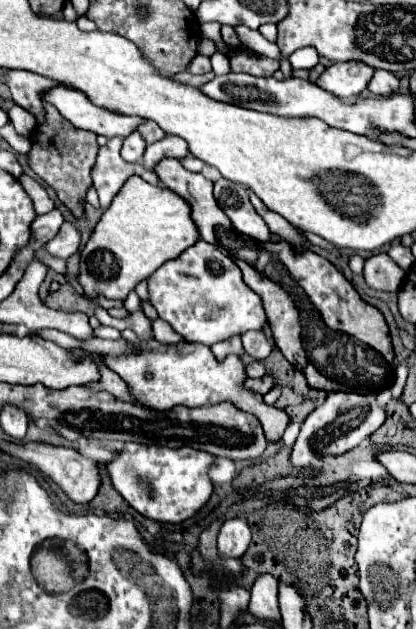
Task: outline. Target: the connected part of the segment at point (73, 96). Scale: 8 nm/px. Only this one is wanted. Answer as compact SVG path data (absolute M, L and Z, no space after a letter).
M54 86L54 88L46 90L42 96L70 124L74 124L76 128L82 128L82 130L90 130L98 136L124 138L132 130L136 130L136 126L142 122L142 118L138 118L138 116L122 116L122 114L106 112L104 108L90 104L90 100L86 100L86 96L82 96L82 92L74 92L72 88L66 88L66 86Z

